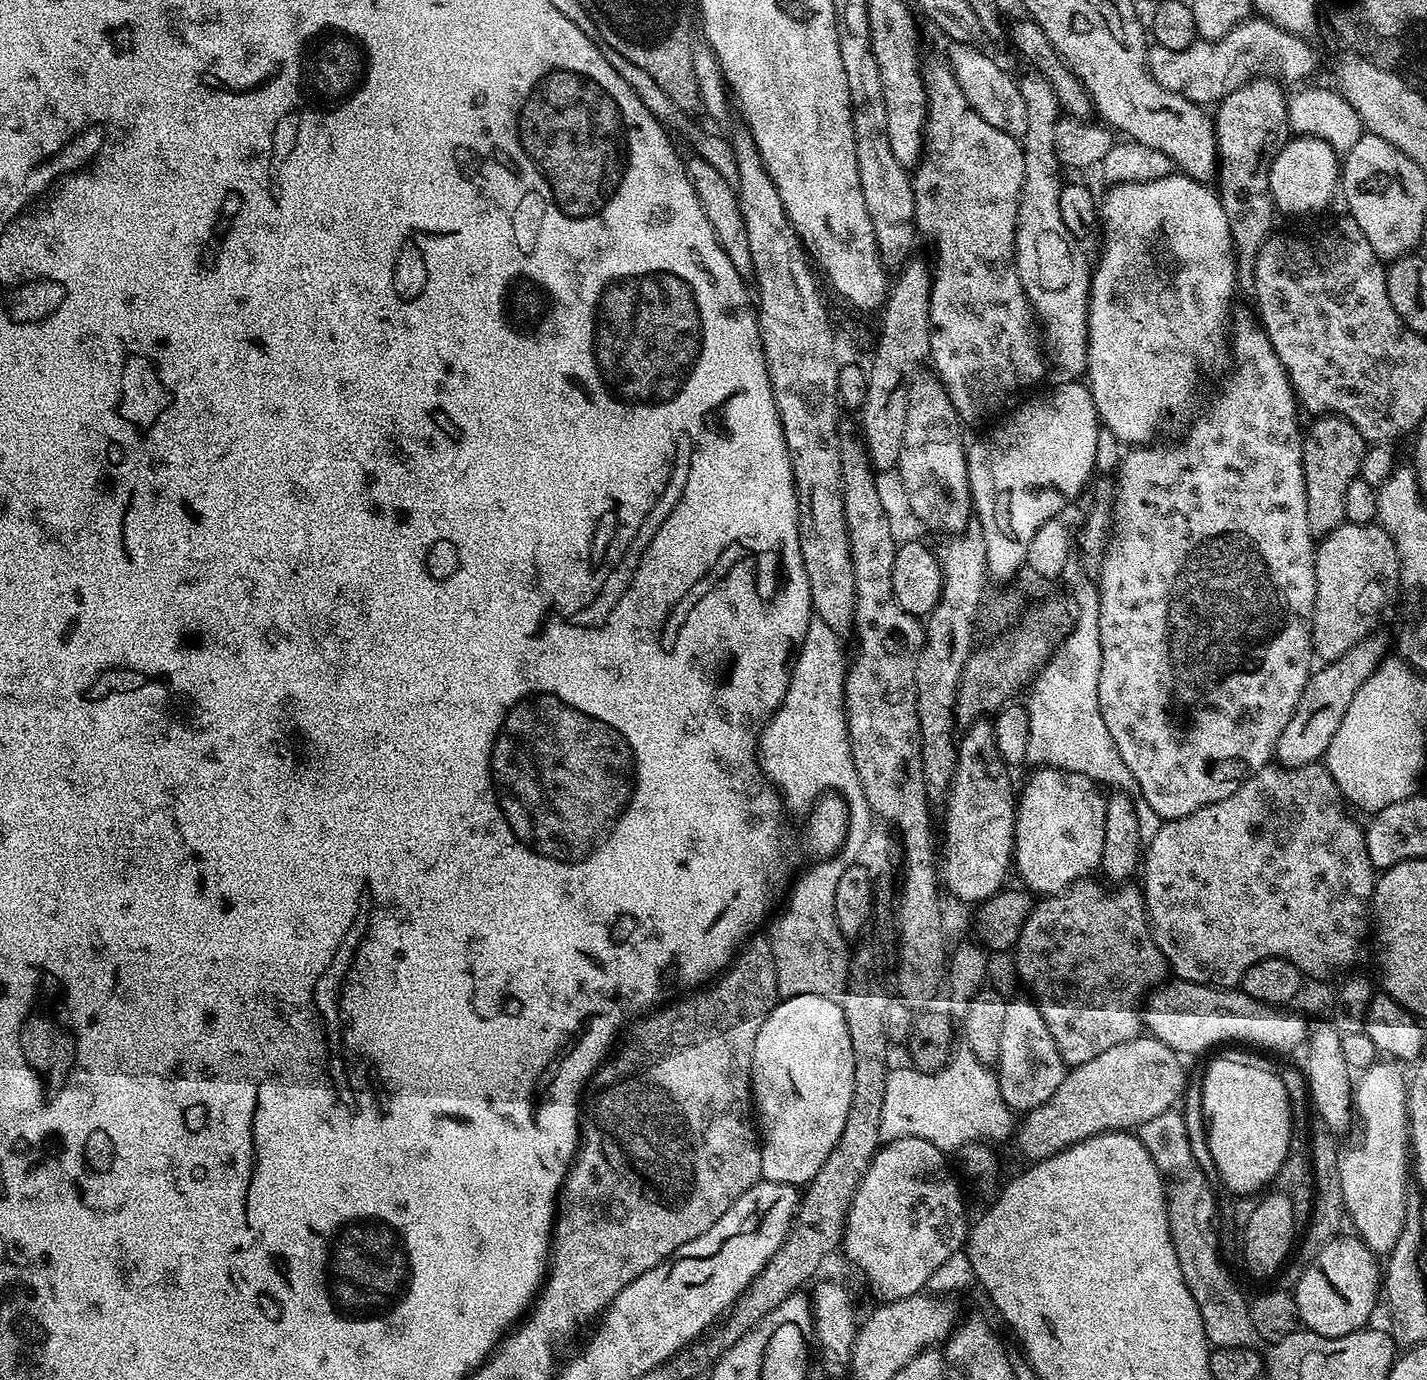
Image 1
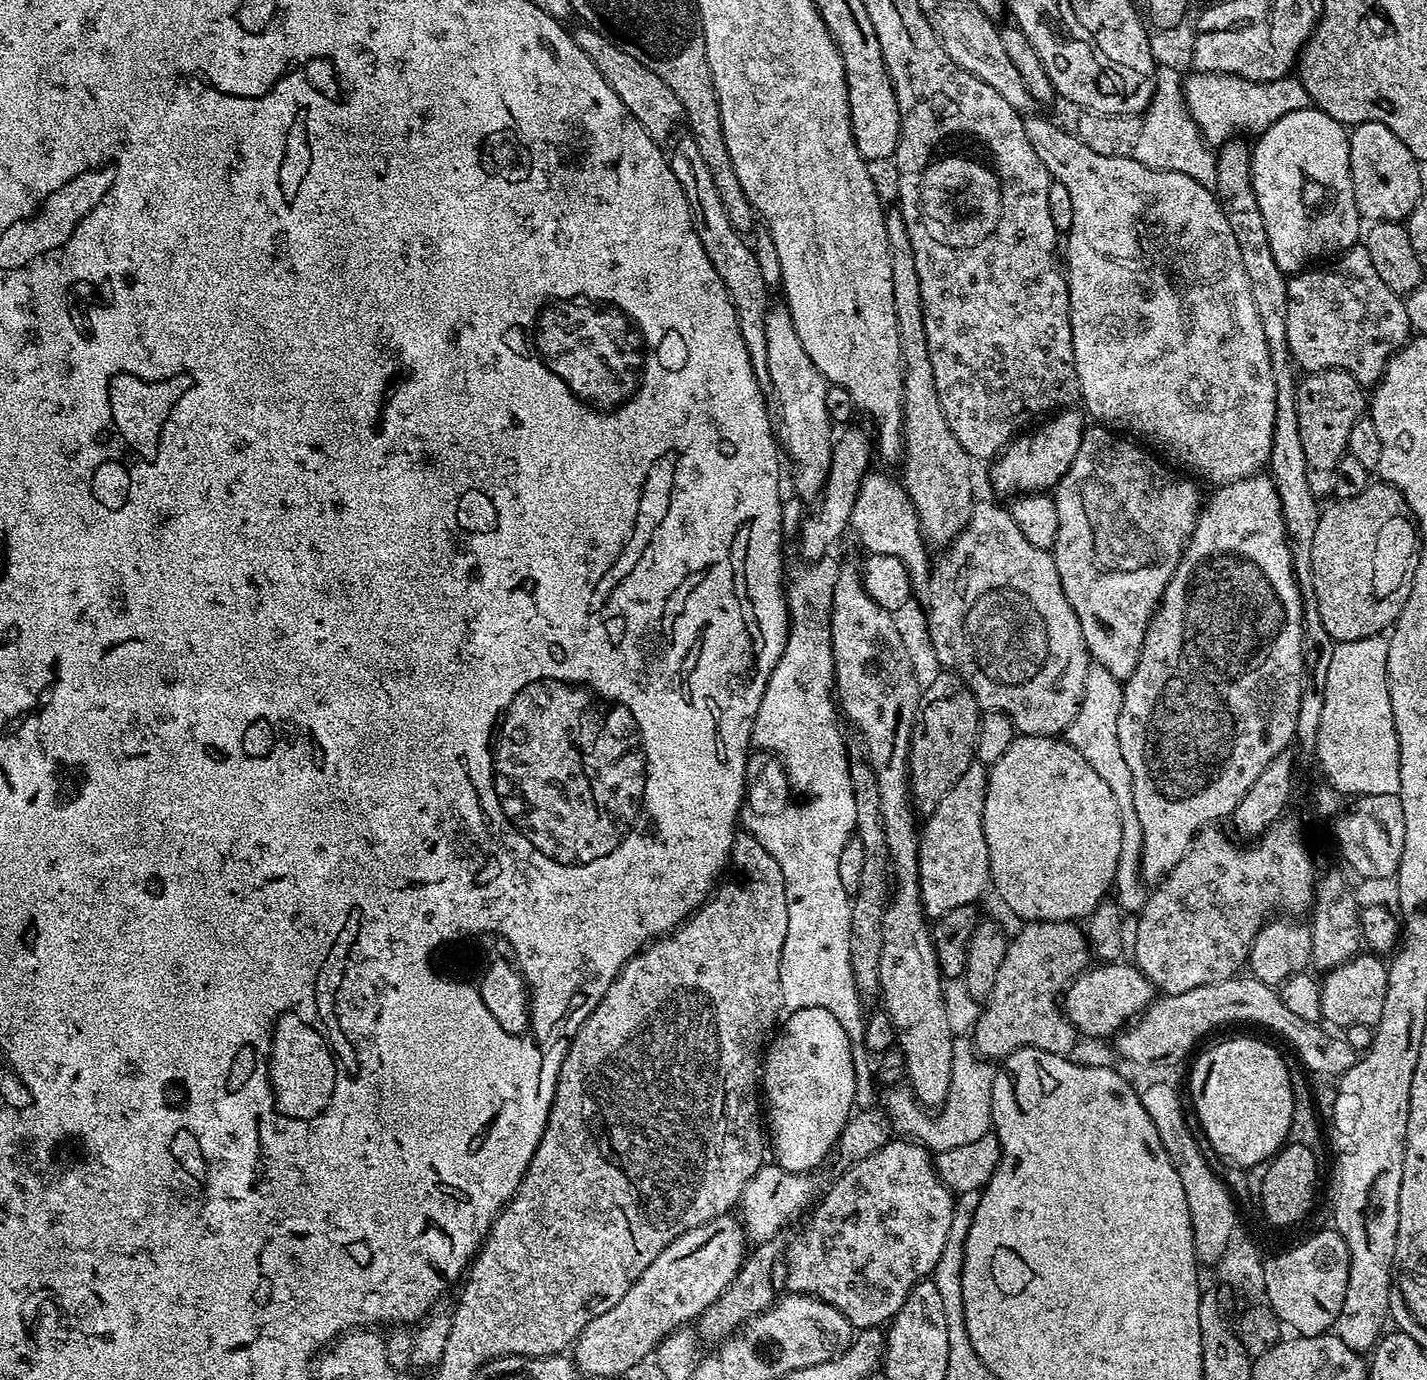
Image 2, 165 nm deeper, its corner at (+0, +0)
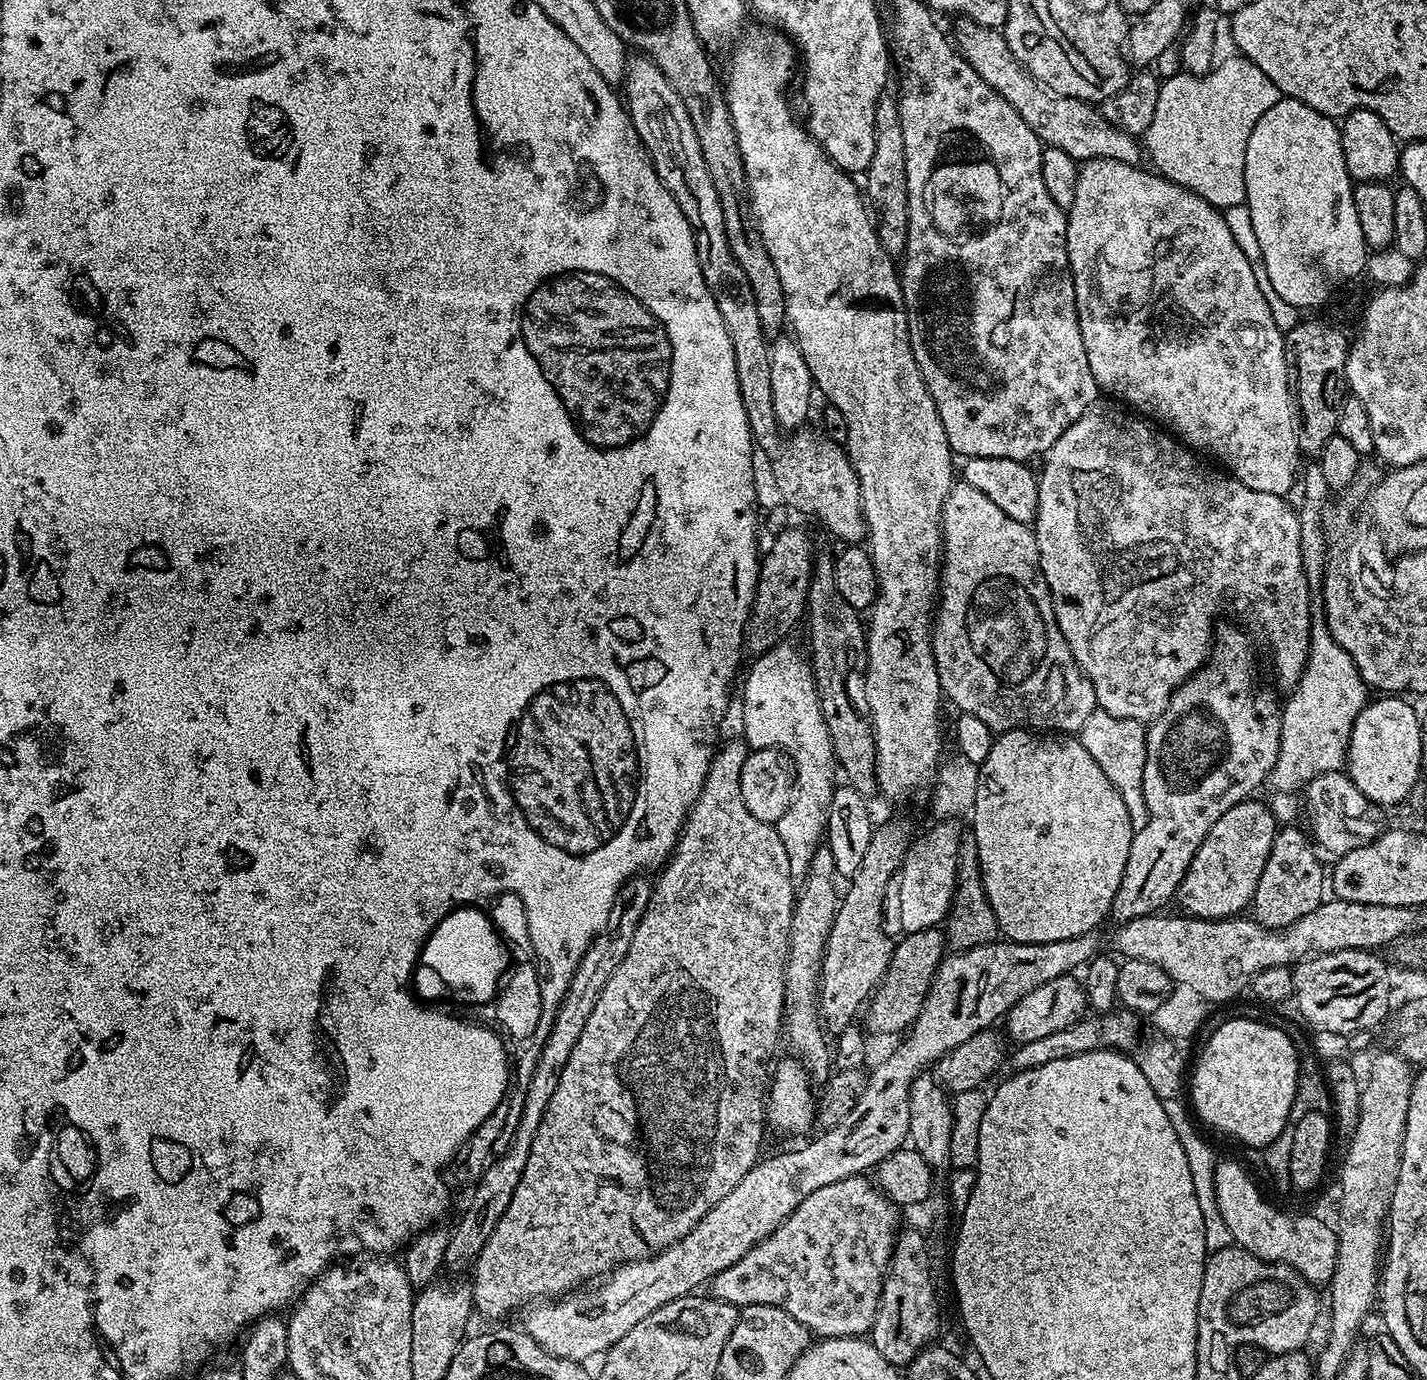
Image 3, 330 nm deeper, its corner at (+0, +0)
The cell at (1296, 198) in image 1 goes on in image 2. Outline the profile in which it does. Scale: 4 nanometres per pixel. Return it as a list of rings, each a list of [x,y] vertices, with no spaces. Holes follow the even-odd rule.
[[[1309,106],[1307,108],[1303,108],[1302,110],[1294,110],[1290,114],[1286,114],[1282,118],[1278,118],[1278,122],[1274,122],[1265,132],[1259,133],[1258,139],[1260,140],[1257,144],[1254,144],[1252,148],[1252,185],[1254,186],[1254,194],[1258,198],[1258,210],[1262,210],[1262,218],[1263,222],[1266,225],[1266,234],[1267,238],[1270,241],[1270,250],[1273,251],[1274,260],[1278,263],[1279,268],[1284,271],[1285,274],[1295,274],[1297,272],[1303,271],[1306,267],[1309,267],[1312,263],[1315,263],[1316,260],[1322,256],[1329,256],[1337,255],[1338,253],[1347,251],[1349,248],[1353,247],[1359,240],[1357,240],[1359,234],[1361,237],[1362,228],[1360,232],[1360,224],[1362,225],[1362,217],[1360,215],[1360,211],[1358,210],[1358,206],[1354,202],[1354,182],[1350,178],[1350,146],[1348,145],[1348,134],[1349,129],[1345,127],[1343,124],[1339,124],[1337,120],[1334,118],[1330,118],[1330,114],[1326,114],[1321,108],[1317,108],[1315,106]]]

